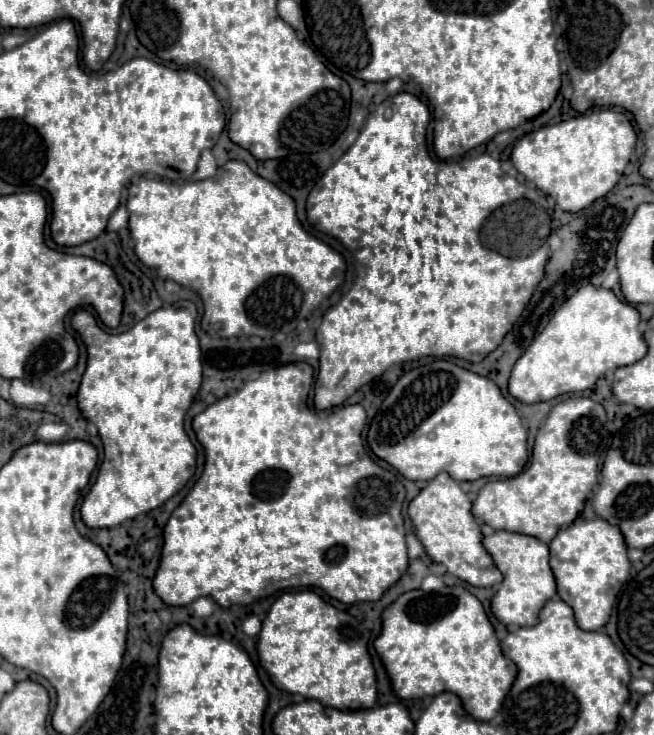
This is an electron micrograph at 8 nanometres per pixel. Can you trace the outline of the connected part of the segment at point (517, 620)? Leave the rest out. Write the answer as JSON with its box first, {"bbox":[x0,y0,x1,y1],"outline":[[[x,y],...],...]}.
{"bbox":[482,531,556,625],"outline":[[[496,531],[494,535],[484,537],[482,543],[504,575],[490,603],[494,617],[502,625],[536,625],[538,611],[550,597],[556,595],[556,583],[548,565],[548,545],[538,541],[536,537],[510,531]]]}

